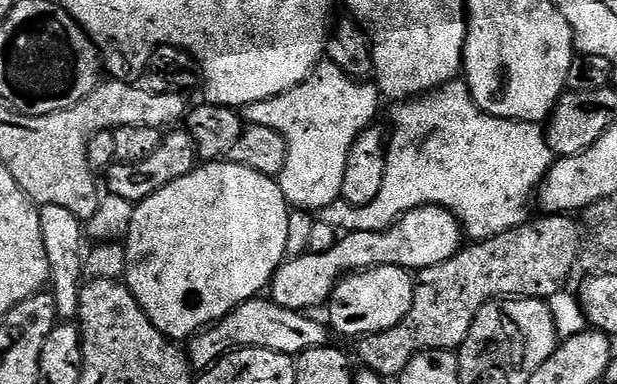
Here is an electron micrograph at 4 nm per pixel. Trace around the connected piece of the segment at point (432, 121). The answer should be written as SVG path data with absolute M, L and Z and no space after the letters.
M463 80L446 82L446 84L439 87L438 90L432 90L431 93L422 95L414 100L404 101L400 106L403 107L401 107L400 110L397 111L395 114L395 127L392 128L391 134L389 130L389 137L386 139L385 142L385 145L387 147L387 163L385 164L385 180L381 180L381 192L367 206L350 206L348 202L342 200L334 202L332 206L321 212L322 222L324 222L325 224L329 224L337 232L346 232L349 234L352 234L353 232L382 232L383 230L390 229L390 227L395 225L395 223L398 222L399 219L403 217L403 215L410 213L411 210L417 210L422 206L440 206L441 208L447 210L450 214L454 214L455 217L459 219L459 224L463 227L464 235L466 235L466 237L470 239L472 243L484 242L485 240L489 240L490 238L493 238L495 236L501 236L502 234L505 234L510 230L516 230L519 226L527 225L529 219L532 217L531 202L533 206L533 199L536 197L539 187L543 185L543 180L547 177L547 174L549 173L549 171L551 171L551 167L553 165L553 155L551 153L551 149L549 148L549 144L547 143L547 135L542 125L536 124L534 122L514 122L513 120L505 120L504 118L498 118L497 116L493 116L492 114L486 114L485 111L480 108L478 104L475 103L475 101L473 100L473 96L471 95L471 89L468 88L466 81Z

